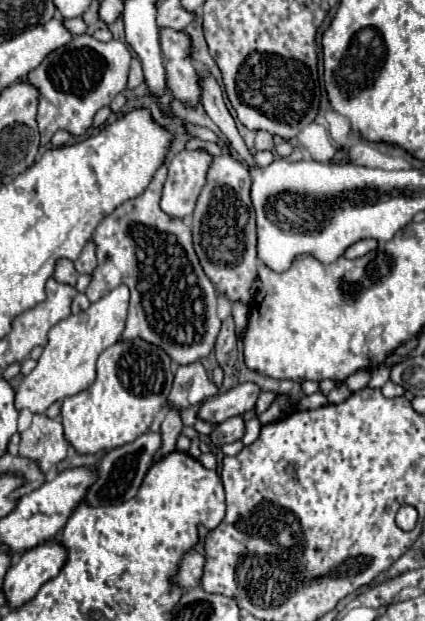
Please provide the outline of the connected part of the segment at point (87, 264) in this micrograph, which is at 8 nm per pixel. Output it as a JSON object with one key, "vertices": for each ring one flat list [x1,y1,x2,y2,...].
{"vertices":[[88,241,86,247,84,247,84,251,82,251,82,255,74,261,74,267,76,267,78,273,92,273,92,271,94,271,94,267,96,267,94,247,96,247,96,245,94,245,92,241]]}

